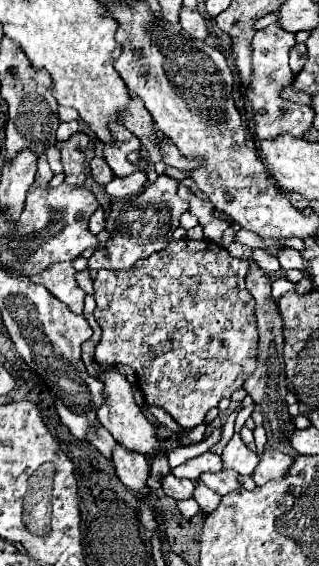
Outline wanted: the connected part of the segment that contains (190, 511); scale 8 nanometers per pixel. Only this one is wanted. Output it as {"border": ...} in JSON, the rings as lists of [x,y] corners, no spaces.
{"border":[[[185,499],[185,501],[179,501],[179,503],[177,503],[177,507],[179,507],[179,511],[181,511],[181,515],[183,515],[185,519],[193,519],[193,517],[197,517],[197,515],[201,513],[199,505],[195,503],[195,499]]]}

